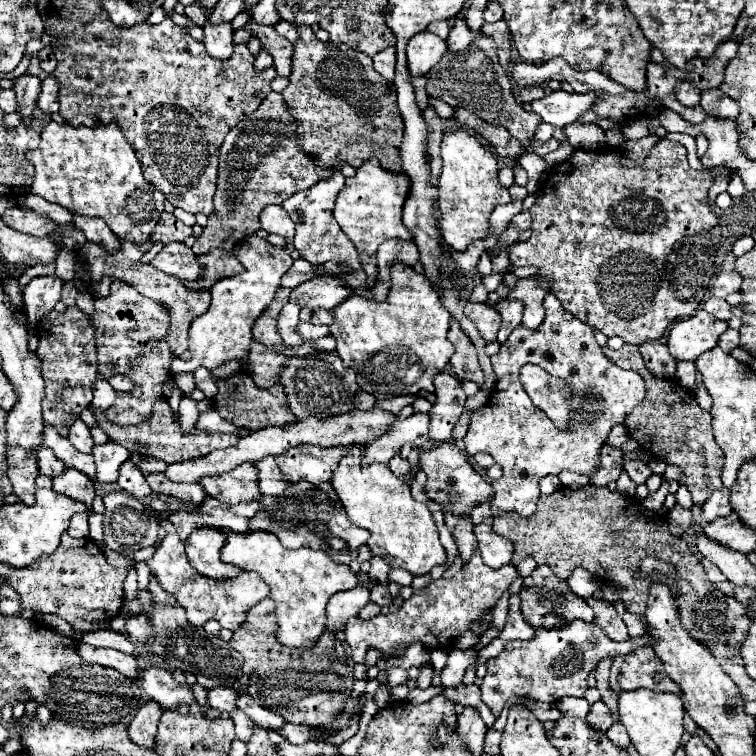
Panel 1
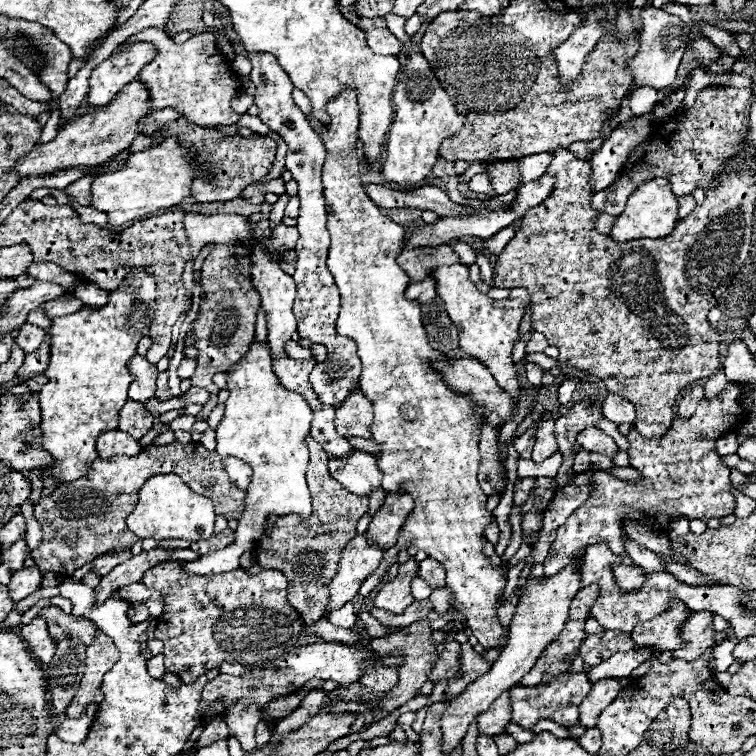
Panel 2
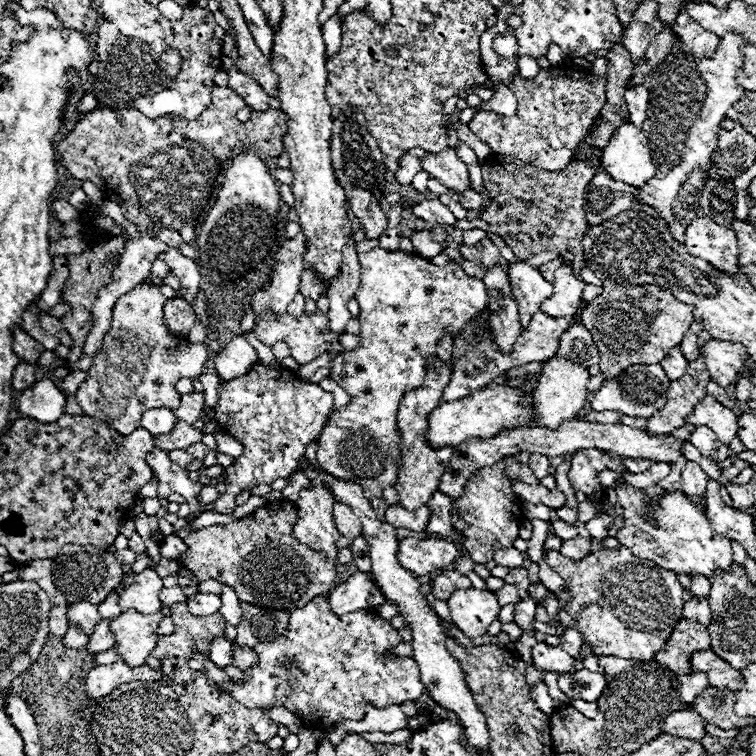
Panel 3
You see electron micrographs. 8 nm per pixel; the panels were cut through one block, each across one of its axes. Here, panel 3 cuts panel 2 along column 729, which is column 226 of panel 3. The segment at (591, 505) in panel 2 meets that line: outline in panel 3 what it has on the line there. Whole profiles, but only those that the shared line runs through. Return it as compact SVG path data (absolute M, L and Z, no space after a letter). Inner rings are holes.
M260 362L254 364L248 374L220 384L218 396L220 398L216 406L212 412L204 414L202 420L216 422L220 428L230 432L230 436L234 436L244 446L244 454L238 456L232 466L224 468L226 492L220 494L216 502L204 504L198 500L202 484L192 482L188 474L168 458L166 450L154 448L146 458L152 472L160 478L158 498L168 498L172 494L184 496L186 504L190 506L190 518L196 518L202 512L232 514L236 508L236 496L242 490L252 490L260 482L270 486L276 478L288 478L292 472L296 472L308 442L318 440L332 412L332 394L324 392L318 384L304 384L294 372L280 372Z

